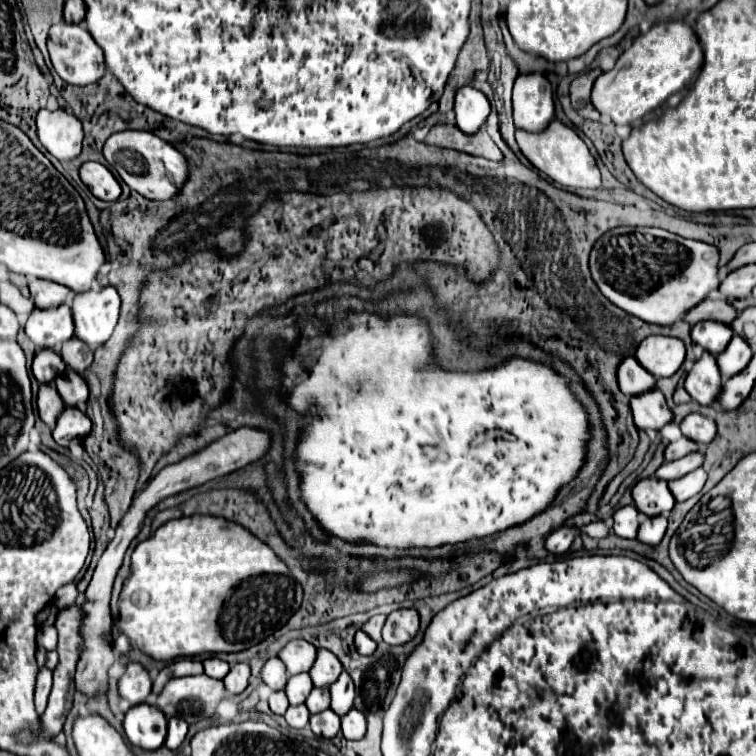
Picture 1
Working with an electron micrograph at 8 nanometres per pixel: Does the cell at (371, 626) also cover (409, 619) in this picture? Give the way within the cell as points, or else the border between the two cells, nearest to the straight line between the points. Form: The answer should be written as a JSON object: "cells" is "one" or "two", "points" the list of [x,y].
{"cells":"two","points":[[383,644],[382,629],[385,625],[386,617]]}

